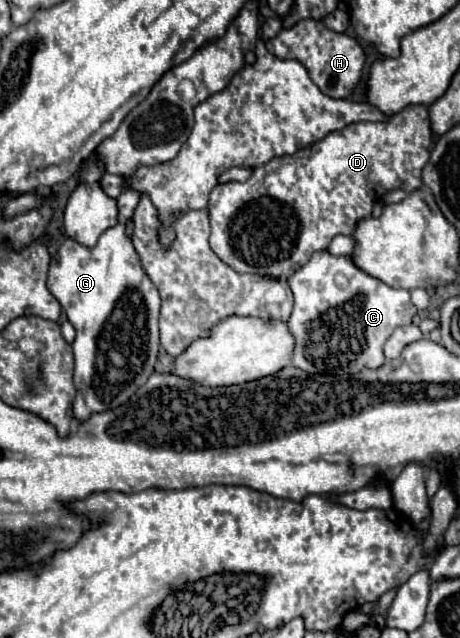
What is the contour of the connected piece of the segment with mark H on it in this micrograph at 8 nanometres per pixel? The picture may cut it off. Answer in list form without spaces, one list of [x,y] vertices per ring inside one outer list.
[[[312,18],[300,20],[288,30],[282,28],[274,38],[266,40],[266,48],[278,58],[300,60],[306,66],[314,84],[330,98],[346,98],[352,92],[362,76],[362,66],[366,60],[360,44],[354,38],[328,30],[326,26],[322,26],[320,20]]]

